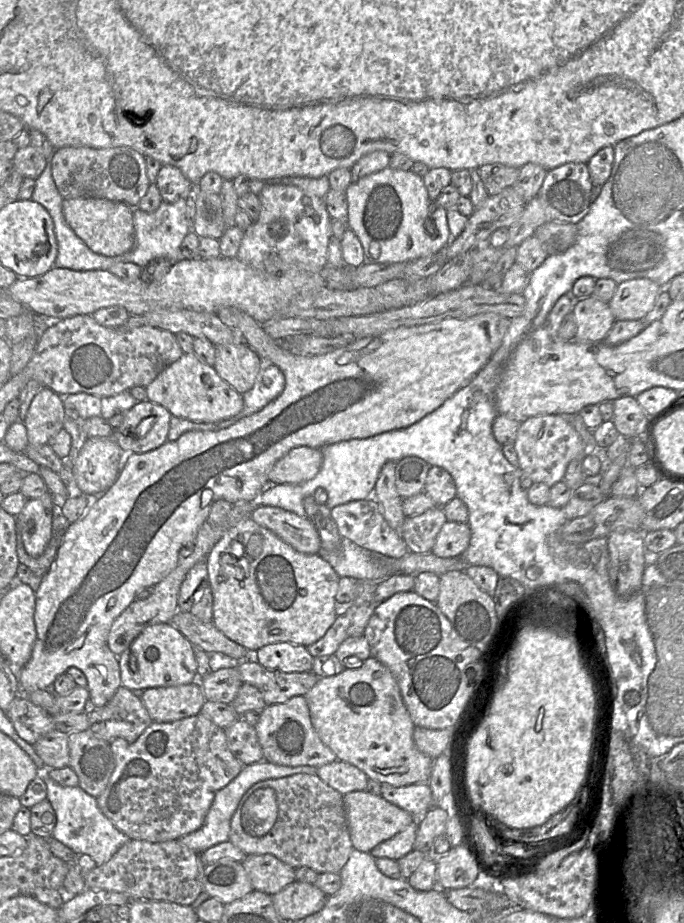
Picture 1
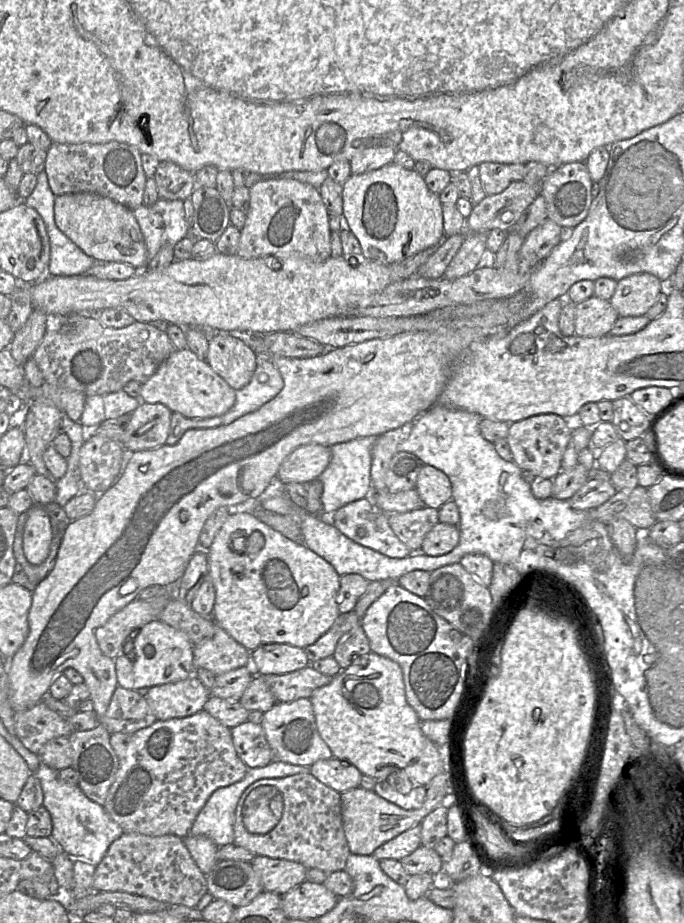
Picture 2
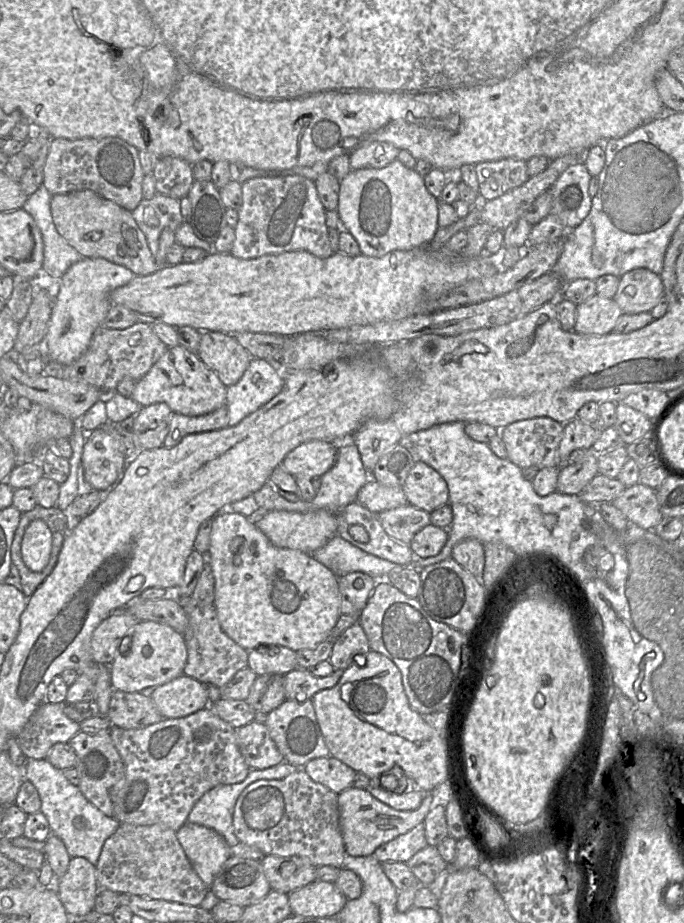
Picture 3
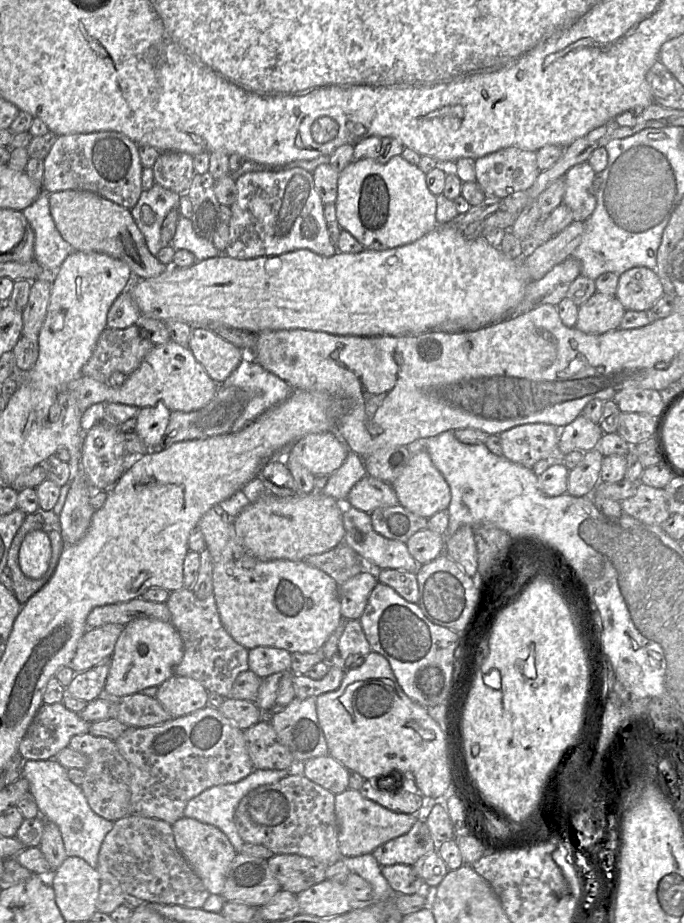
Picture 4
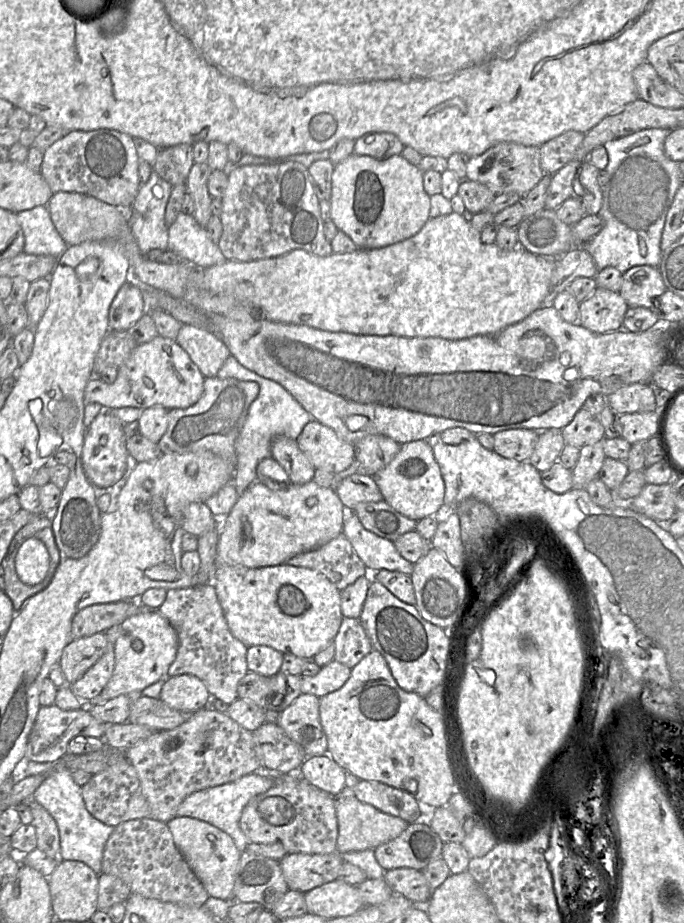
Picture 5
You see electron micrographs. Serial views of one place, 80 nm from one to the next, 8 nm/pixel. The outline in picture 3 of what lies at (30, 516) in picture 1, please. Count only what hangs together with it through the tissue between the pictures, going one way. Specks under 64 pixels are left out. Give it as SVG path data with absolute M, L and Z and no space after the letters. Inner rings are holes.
M41 519L33 520L25 530L21 554L25 565L32 572L41 572L49 562L52 533Z

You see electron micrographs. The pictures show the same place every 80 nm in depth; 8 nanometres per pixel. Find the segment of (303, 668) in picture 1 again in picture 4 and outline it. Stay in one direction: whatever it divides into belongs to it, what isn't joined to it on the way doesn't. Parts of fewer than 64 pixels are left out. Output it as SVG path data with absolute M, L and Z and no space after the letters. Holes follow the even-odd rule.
M256 647L248 652L248 665L250 671L264 679L290 670L291 653L275 647Z

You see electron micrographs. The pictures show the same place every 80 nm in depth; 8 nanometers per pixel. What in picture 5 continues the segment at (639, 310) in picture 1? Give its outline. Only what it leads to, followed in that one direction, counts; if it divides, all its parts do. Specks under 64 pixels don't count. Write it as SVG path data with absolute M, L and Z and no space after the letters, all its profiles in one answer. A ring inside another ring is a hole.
M639 265L623 273L619 293L629 307L652 308L655 299L665 291L658 267Z

